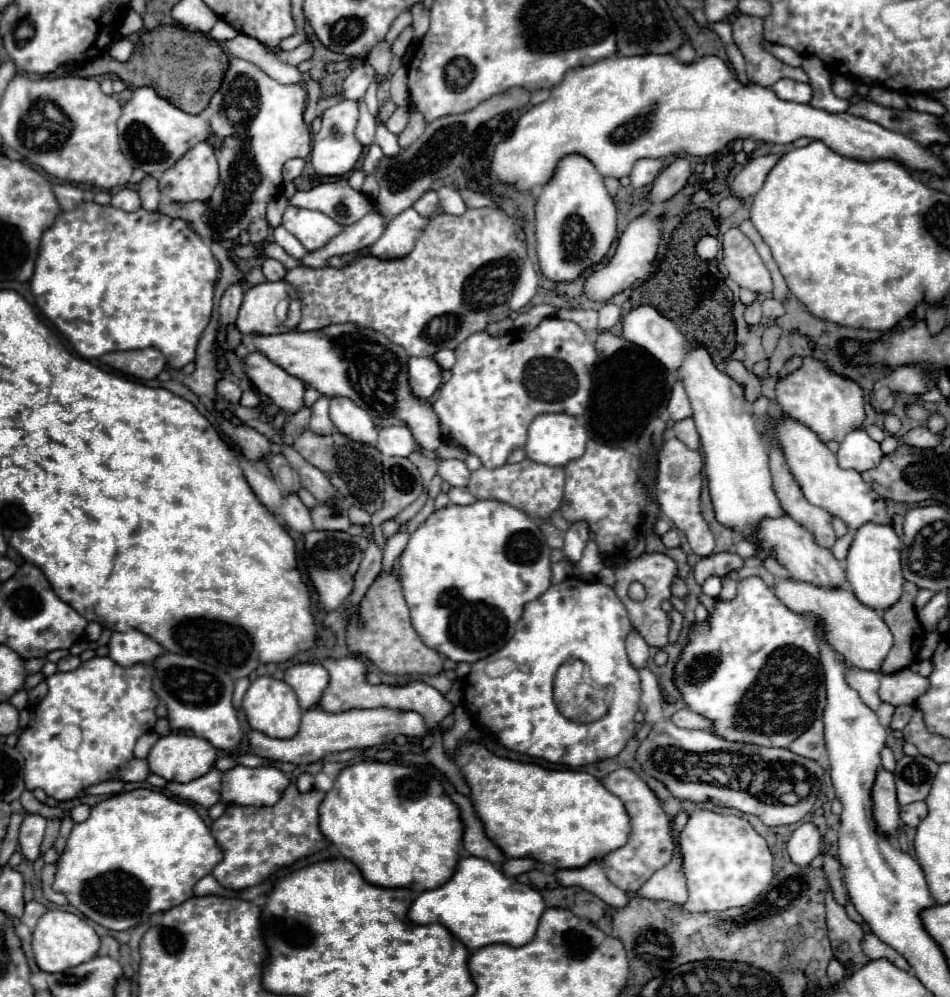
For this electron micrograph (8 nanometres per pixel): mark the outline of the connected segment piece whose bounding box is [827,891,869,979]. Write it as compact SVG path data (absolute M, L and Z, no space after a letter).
M831 891L827 893L827 929L833 957L845 967L845 979L869 963L861 949L861 939L865 935L863 929L847 917L839 903L835 903Z

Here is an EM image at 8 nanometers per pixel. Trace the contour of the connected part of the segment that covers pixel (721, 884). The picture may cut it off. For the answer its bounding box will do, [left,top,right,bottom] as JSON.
[681,811,773,911]

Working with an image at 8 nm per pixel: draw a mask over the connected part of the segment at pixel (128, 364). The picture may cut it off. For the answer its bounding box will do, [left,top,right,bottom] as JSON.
[101,347,165,379]

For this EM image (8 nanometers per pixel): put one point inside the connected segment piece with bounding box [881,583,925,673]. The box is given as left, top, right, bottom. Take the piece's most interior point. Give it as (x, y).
(901, 618)

